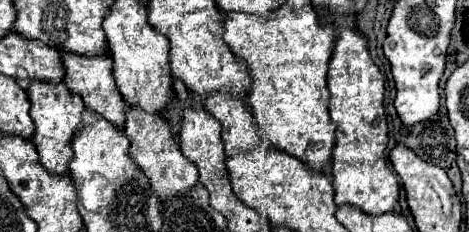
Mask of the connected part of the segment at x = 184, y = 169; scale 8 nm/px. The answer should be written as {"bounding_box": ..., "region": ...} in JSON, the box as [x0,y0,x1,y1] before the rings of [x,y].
{"bounding_box":[125,107,197,203],"region":[[[127,107],[125,111],[127,123],[125,123],[125,135],[129,135],[131,141],[131,157],[141,167],[141,171],[149,177],[153,193],[159,197],[161,203],[169,201],[173,195],[183,195],[189,189],[197,185],[197,169],[195,165],[181,153],[179,143],[171,135],[171,127],[167,121],[153,113],[143,113],[137,107]]]}

